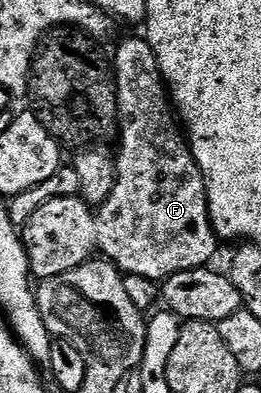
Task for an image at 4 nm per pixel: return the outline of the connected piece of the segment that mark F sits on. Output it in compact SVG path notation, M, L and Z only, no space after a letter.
M142 36L125 38L115 57L113 53L113 68L119 108L117 141L122 144L115 162L114 194L96 209L78 195L49 199L49 203L41 206L27 220L22 226L21 236L27 248L32 278L46 279L73 271L73 267L84 265L96 255L113 259L124 275L145 275L145 279L160 283L177 275L177 271L201 269L214 262L211 260L215 257L217 238L207 210L207 184L177 120L153 47Z

